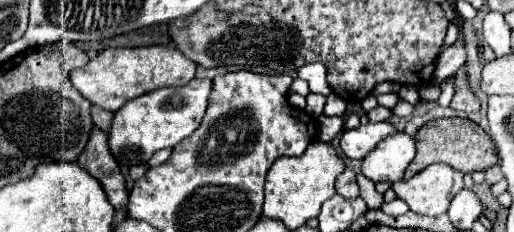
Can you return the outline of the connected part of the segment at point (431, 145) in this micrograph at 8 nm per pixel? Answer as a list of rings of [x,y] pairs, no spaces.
[[[440,118],[440,120],[432,120],[428,124],[424,124],[416,138],[416,158],[412,160],[412,164],[408,166],[404,178],[414,176],[416,172],[424,170],[426,166],[434,164],[434,162],[444,162],[450,164],[456,170],[462,170],[466,174],[476,172],[476,170],[488,170],[492,168],[498,160],[496,160],[496,146],[492,142],[492,138],[472,120],[466,118]]]

